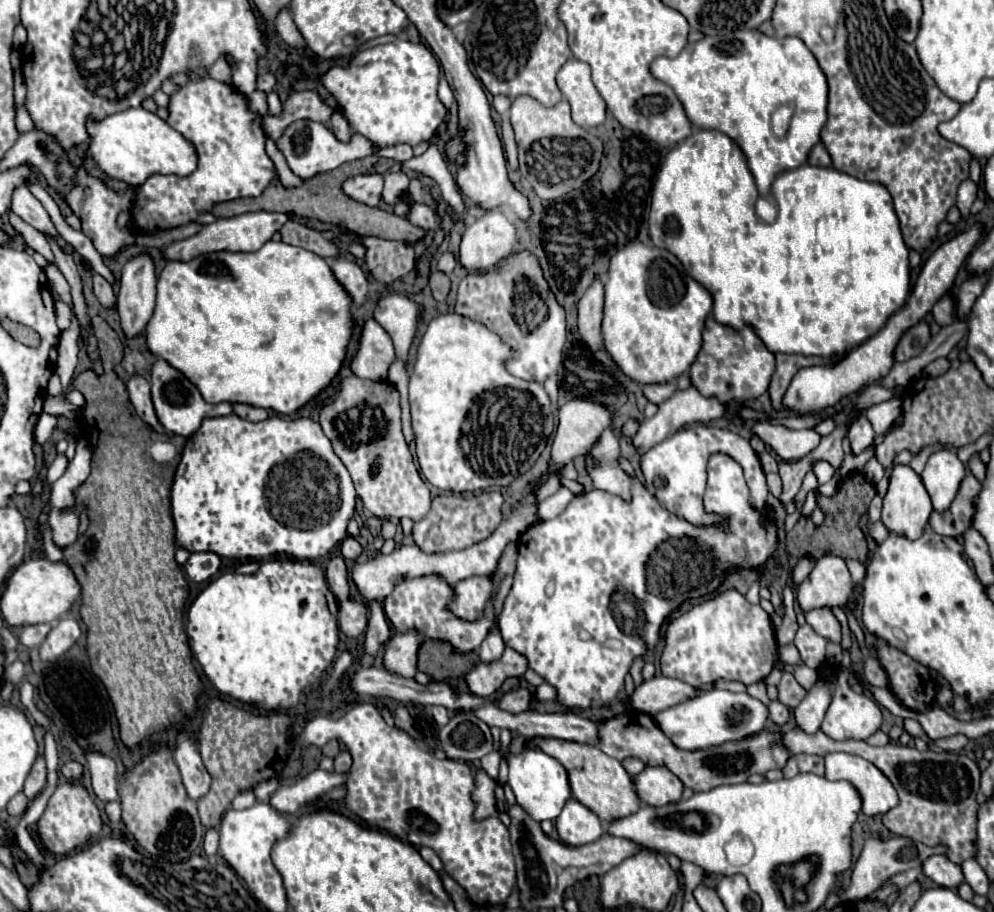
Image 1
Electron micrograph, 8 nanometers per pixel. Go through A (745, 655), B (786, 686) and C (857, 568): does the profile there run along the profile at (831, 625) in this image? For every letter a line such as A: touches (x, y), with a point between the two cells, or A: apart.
A: apart
B: apart
C: apart

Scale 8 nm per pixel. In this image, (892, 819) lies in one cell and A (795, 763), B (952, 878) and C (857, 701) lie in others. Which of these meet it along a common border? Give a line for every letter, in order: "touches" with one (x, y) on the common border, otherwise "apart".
A: touches (807, 753)
B: touches (951, 861)
C: touches (837, 739)

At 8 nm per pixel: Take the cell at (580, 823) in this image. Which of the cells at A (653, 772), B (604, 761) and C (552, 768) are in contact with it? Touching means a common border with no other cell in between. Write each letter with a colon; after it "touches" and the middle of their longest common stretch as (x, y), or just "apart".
A: apart
B: touches (589, 808)
C: touches (562, 808)

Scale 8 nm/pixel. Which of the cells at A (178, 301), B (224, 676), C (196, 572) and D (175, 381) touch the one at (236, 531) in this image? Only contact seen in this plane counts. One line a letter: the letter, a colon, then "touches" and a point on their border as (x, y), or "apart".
A: touches (282, 415)
B: touches (303, 560)
C: touches (208, 551)
D: touches (206, 418)

